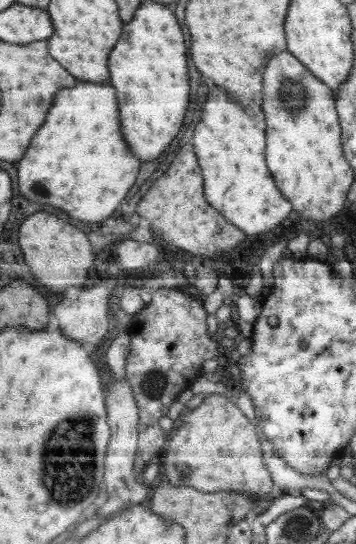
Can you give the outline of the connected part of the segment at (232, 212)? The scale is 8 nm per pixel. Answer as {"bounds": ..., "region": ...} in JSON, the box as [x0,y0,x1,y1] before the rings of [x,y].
{"bounds":[192,88,293,235],"region":[[[212,88],[202,110],[202,120],[192,136],[194,154],[200,154],[200,166],[204,166],[204,190],[208,190],[208,202],[247,235],[274,230],[286,220],[293,207],[276,188],[264,162],[266,119],[260,106],[248,104],[248,107],[242,107],[242,104],[228,100],[224,88]]]}

